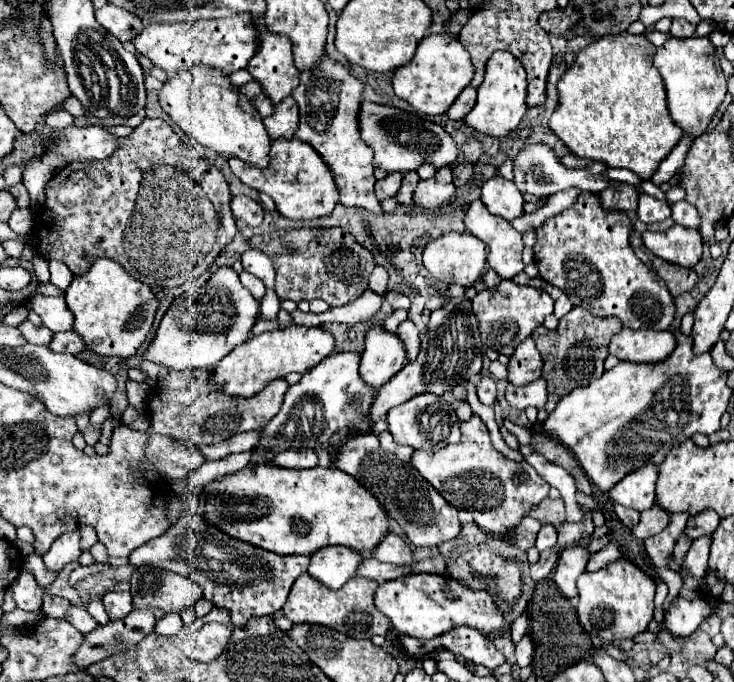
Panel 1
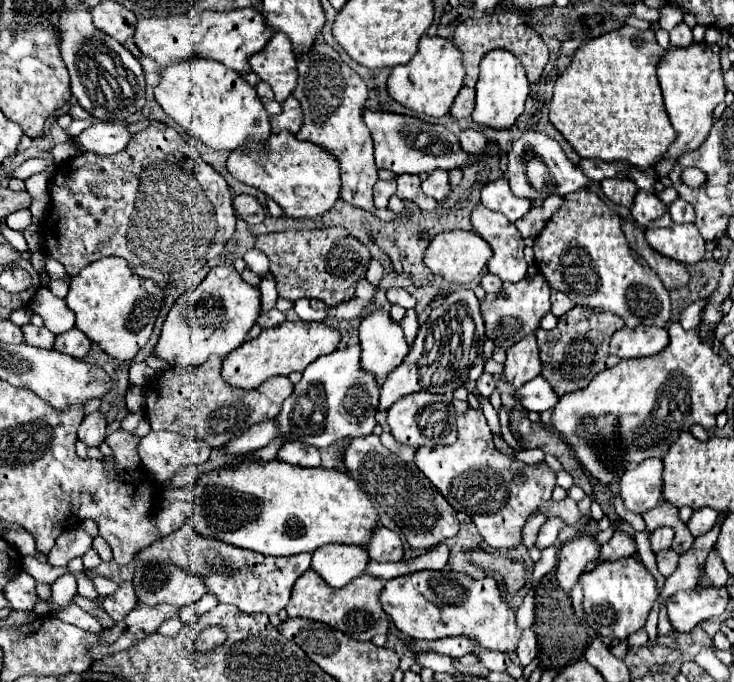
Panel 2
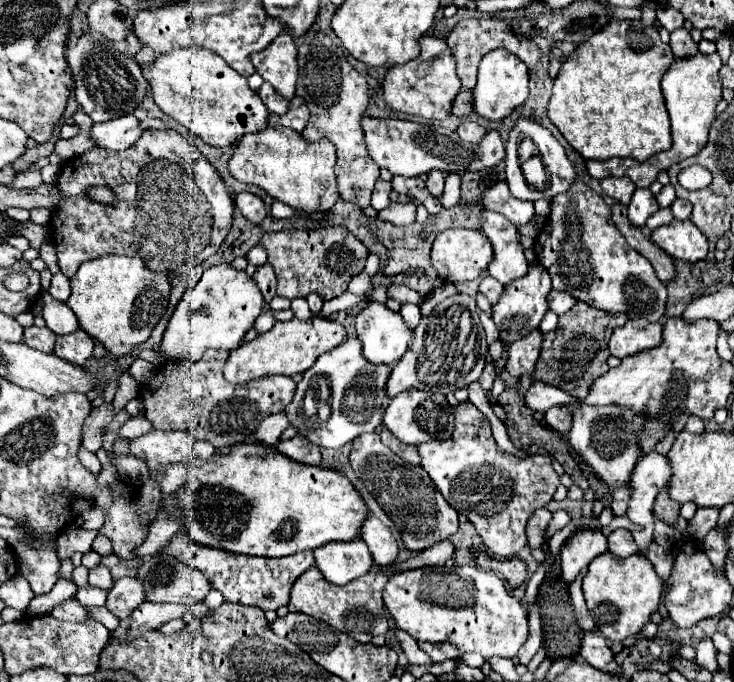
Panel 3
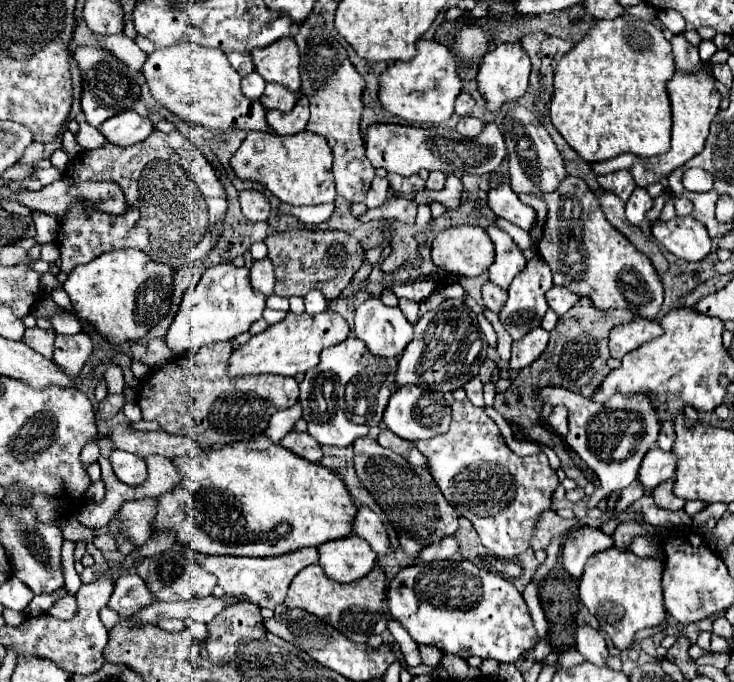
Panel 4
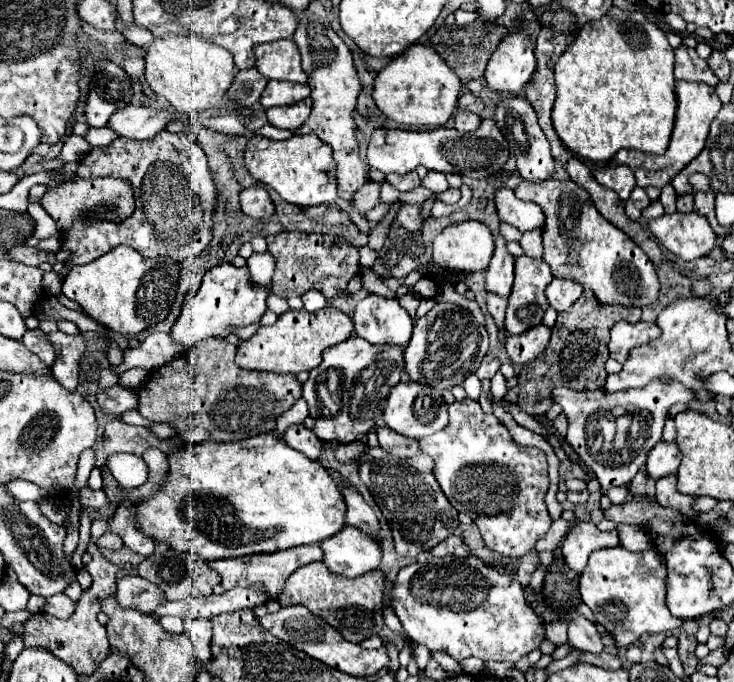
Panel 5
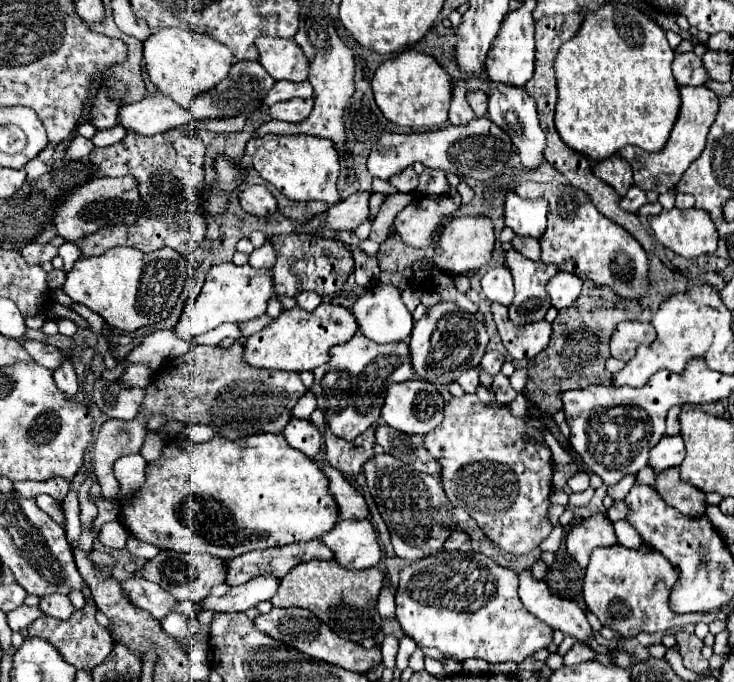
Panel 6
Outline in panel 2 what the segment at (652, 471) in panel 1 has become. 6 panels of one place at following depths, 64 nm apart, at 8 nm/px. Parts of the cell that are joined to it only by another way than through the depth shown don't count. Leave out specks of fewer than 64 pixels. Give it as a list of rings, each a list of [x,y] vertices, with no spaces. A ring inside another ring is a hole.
[[[644,460],[644,464],[638,464],[636,468],[628,468],[628,472],[624,472],[624,476],[618,482],[620,484],[618,494],[628,510],[644,514],[660,504],[660,464],[662,460]]]

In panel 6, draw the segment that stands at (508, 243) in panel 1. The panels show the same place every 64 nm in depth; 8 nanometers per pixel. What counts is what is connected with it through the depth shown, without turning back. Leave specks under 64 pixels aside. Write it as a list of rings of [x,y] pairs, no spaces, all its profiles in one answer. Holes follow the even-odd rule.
[[[504,264],[488,268],[488,272],[482,276],[482,292],[486,294],[488,300],[496,300],[496,302],[508,306],[514,296],[510,270]]]

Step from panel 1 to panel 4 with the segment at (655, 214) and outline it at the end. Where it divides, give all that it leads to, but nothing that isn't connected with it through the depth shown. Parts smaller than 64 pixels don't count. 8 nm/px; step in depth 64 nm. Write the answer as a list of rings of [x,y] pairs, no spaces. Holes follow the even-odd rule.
[[[636,188],[632,192],[632,196],[630,196],[630,200],[626,202],[626,216],[628,216],[628,220],[638,226],[644,220],[646,212],[652,208],[652,202],[654,200],[646,192],[646,188]]]

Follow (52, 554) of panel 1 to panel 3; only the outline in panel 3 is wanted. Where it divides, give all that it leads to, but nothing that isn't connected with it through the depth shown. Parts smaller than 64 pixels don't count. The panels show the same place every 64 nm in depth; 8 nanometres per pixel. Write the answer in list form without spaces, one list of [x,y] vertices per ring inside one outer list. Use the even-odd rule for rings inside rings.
[[[72,528],[66,530],[58,536],[56,540],[56,556],[58,560],[68,560],[74,552],[90,552],[92,550],[92,540],[96,538],[96,530],[82,530],[82,528]]]

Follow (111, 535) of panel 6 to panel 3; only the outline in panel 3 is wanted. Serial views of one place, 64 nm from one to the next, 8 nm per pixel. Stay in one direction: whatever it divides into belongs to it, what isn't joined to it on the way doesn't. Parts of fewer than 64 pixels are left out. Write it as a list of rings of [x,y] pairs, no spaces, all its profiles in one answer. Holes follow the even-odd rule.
[[[98,534],[98,536],[94,538],[94,546],[92,546],[92,550],[98,552],[100,556],[110,556],[110,554],[112,554],[112,544],[110,544],[110,540],[108,540],[106,536]]]

